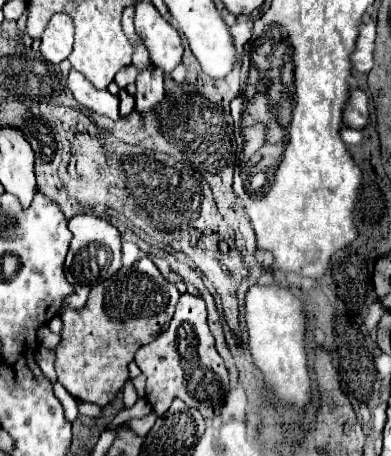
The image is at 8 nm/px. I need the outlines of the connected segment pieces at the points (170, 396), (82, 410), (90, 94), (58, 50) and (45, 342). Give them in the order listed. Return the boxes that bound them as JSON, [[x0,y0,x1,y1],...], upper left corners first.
[[136,294,228,418],[77,400,102,418],[68,68,118,120],[40,14,74,64],[40,326,60,348]]

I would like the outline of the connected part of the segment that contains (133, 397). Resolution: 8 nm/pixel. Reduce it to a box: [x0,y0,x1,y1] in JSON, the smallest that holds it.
[123,380,138,408]

